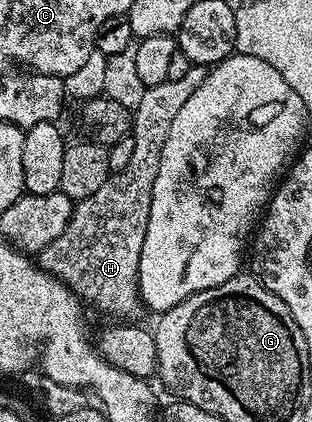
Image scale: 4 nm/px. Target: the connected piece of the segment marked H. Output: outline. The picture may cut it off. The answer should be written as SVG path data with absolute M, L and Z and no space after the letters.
M192 65L189 71L185 71L182 79L167 79L156 85L148 85L142 90L143 94L139 97L139 102L133 105L133 120L131 122L130 137L133 139L133 155L129 158L129 163L121 171L112 173L109 179L105 179L105 183L93 195L89 195L89 199L81 199L74 202L75 210L69 219L69 227L65 227L65 231L61 231L61 235L57 235L57 239L53 239L53 243L49 243L49 247L45 247L37 254L37 264L40 269L44 269L51 277L56 277L63 285L66 285L80 302L92 305L95 309L100 309L103 313L108 313L108 318L118 319L123 323L131 323L136 320L135 317L139 312L144 312L145 306L143 296L139 294L139 264L141 263L141 247L145 247L145 231L149 227L149 207L153 199L153 183L157 179L157 167L161 167L161 147L165 147L165 135L169 135L169 127L173 127L173 119L177 119L177 111L181 111L181 107L185 103L185 99L189 99L189 95L193 95L193 91L197 91L197 87L201 87L201 83L205 79L207 69L201 65Z

